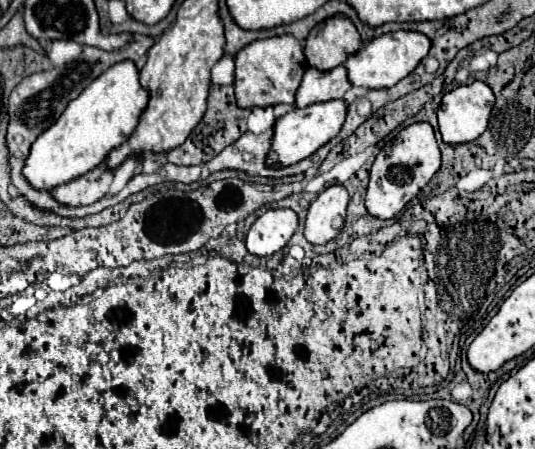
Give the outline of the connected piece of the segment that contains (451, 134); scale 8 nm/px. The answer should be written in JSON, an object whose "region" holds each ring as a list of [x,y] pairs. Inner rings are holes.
{"region":[[[473,81],[471,85],[461,85],[461,87],[453,89],[451,93],[447,93],[437,109],[439,131],[443,135],[443,141],[453,147],[475,141],[487,129],[493,105],[495,105],[495,95],[493,95],[491,87],[485,85],[483,81]]]}

